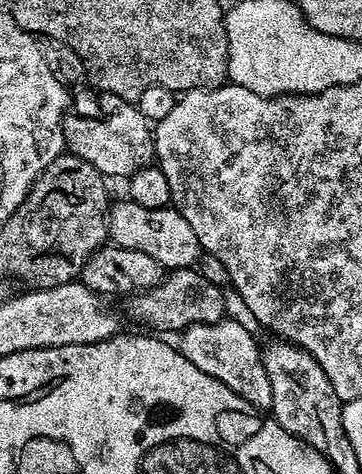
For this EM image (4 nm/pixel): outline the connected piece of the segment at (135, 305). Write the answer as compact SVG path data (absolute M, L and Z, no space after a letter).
M196 268L174 269L155 287L134 293L124 302L125 309L137 321L150 325L161 335L176 334L195 323L215 323L225 317L223 289L205 279Z

